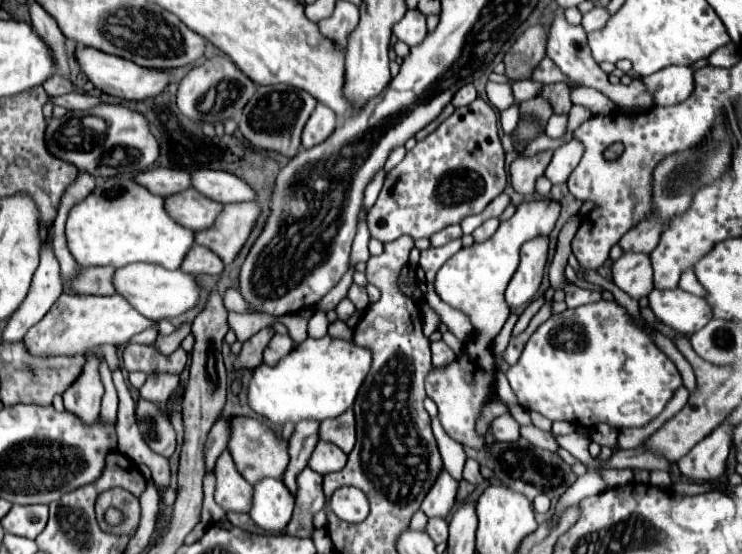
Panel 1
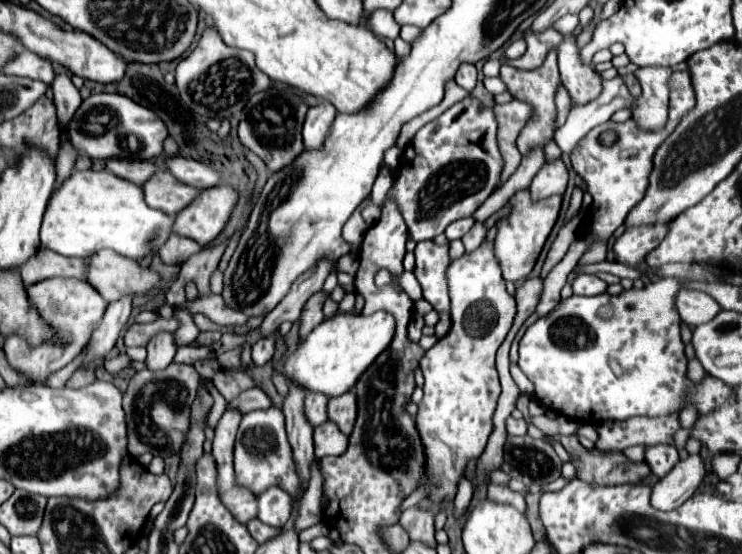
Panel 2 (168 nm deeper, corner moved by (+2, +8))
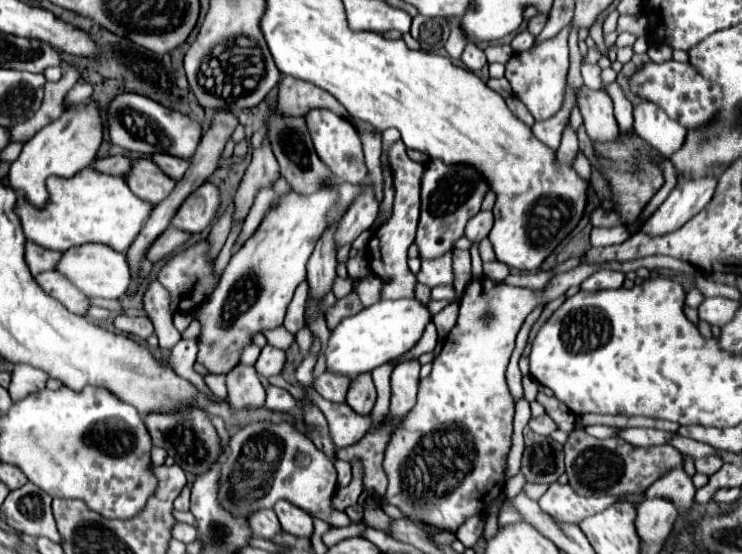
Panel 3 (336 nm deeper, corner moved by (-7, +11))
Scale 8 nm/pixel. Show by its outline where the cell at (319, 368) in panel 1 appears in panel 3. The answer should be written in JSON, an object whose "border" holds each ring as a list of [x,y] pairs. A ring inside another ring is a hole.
{"border":[[[400,298],[400,300],[382,300],[362,312],[344,318],[336,330],[330,334],[328,348],[324,352],[326,364],[330,372],[350,376],[352,380],[358,374],[372,372],[374,368],[398,358],[416,346],[422,338],[426,324],[432,320],[428,306],[424,306],[416,298]]]}

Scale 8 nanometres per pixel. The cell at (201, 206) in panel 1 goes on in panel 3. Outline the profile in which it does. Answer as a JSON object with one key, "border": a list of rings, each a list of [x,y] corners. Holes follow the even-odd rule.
{"border":[[[138,158],[132,162],[130,170],[124,174],[130,190],[150,204],[158,204],[164,200],[172,188],[176,186],[174,180],[170,180],[166,174],[158,170],[158,166],[148,158]]]}

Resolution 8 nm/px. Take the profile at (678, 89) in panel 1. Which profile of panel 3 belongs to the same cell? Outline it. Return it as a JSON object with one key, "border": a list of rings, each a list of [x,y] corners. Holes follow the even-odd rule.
{"border":[[[646,102],[634,108],[634,130],[664,158],[670,158],[686,138],[686,130],[680,124],[674,124],[658,106]]]}

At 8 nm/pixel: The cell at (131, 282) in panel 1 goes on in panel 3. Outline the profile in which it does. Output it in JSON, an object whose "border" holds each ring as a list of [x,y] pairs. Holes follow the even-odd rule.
{"border":[[[80,244],[62,252],[62,258],[56,264],[56,272],[66,276],[80,292],[94,298],[120,298],[128,290],[130,284],[130,270],[126,256],[106,248],[102,244]]]}

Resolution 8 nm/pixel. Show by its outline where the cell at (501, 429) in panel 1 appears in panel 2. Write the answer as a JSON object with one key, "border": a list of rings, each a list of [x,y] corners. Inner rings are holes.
{"border":[[[509,417],[509,419],[507,419],[507,433],[509,433],[509,435],[525,435],[525,433],[527,433],[527,423],[525,423],[525,419]]]}

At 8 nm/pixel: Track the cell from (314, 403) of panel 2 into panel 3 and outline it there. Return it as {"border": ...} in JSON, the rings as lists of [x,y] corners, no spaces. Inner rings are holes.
{"border":[[[324,372],[320,378],[314,380],[314,388],[318,394],[322,394],[326,400],[330,402],[344,402],[346,400],[346,392],[350,386],[350,378],[348,376],[338,376],[334,372]]]}

